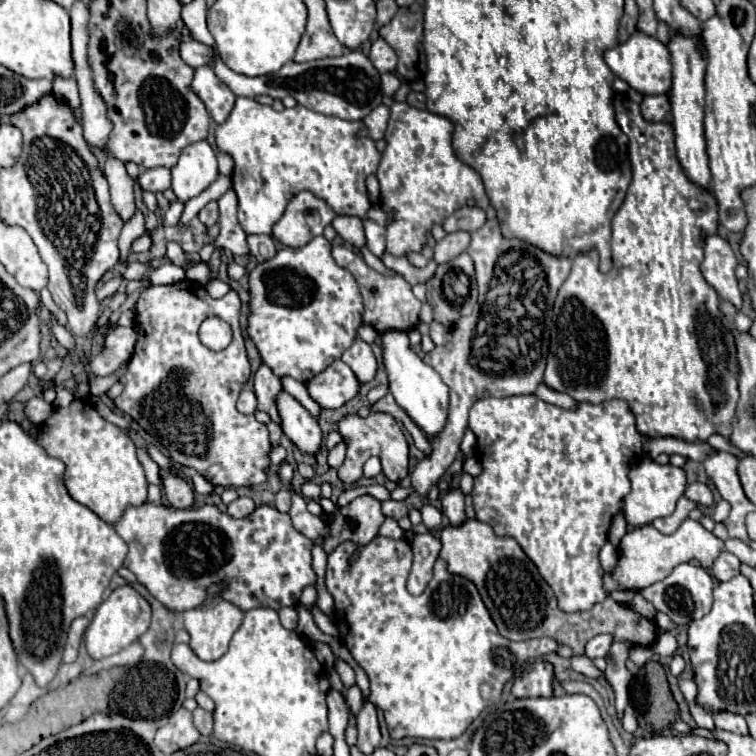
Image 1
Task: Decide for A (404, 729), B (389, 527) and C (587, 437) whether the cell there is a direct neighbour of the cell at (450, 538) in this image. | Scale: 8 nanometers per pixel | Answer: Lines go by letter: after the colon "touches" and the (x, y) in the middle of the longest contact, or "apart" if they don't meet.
A: touches (489, 611)
B: apart
C: touches (538, 570)

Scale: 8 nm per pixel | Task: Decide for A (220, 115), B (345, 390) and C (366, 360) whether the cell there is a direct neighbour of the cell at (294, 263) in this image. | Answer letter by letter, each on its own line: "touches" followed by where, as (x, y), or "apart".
A: apart
B: touches (321, 371)
C: touches (349, 347)

